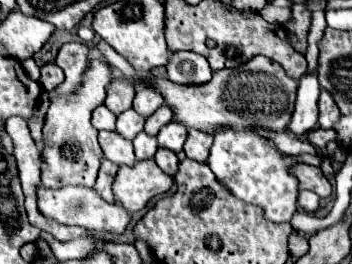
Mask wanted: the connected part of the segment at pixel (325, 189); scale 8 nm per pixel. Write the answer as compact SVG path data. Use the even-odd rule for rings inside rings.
M292 164L290 172L296 176L298 180L298 188L304 190L312 190L316 192L320 198L326 198L332 194L332 186L330 182L324 178L322 170L318 166L310 166L310 164Z

